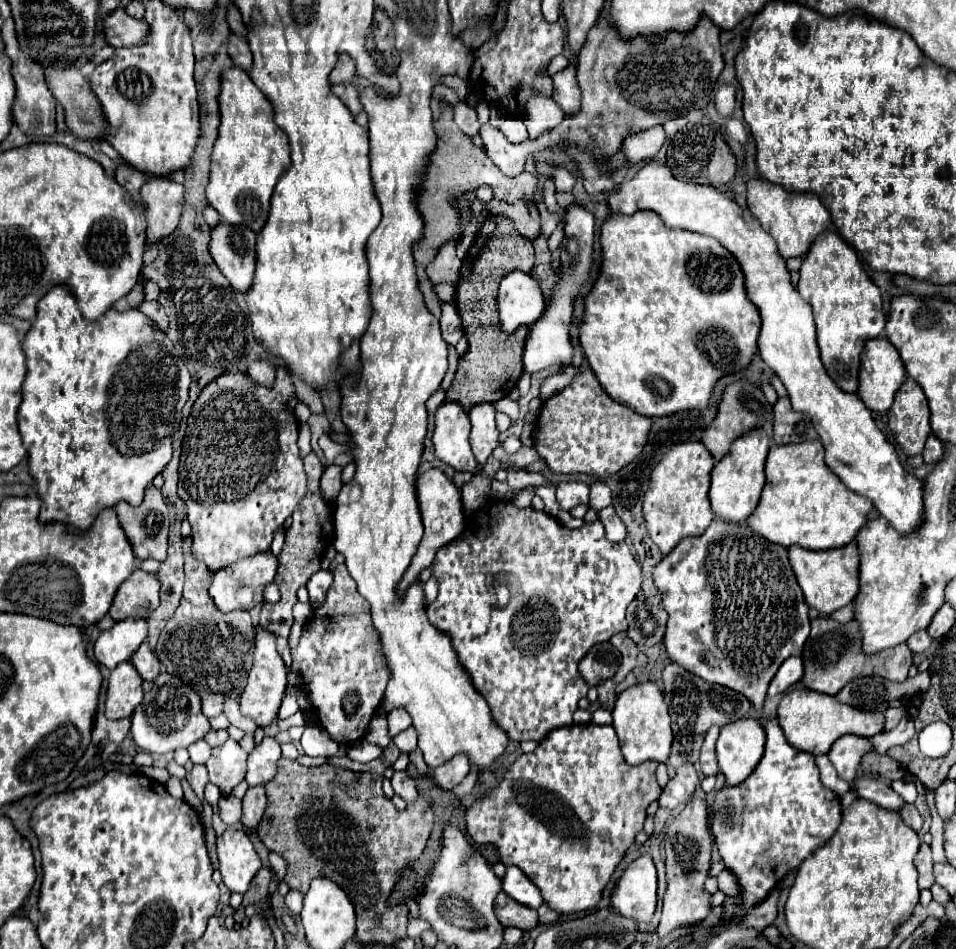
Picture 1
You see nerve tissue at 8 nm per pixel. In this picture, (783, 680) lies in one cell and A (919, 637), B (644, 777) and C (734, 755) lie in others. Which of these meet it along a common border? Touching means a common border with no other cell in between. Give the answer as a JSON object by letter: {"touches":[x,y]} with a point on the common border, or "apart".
{"A":"apart","B":"apart","C":"apart"}

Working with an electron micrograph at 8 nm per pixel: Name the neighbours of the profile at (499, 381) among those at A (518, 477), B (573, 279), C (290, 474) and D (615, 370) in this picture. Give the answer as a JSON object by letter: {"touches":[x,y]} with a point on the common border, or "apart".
{"A":"apart","B":{"touches":[523,350]},"C":"apart","D":"apart"}

